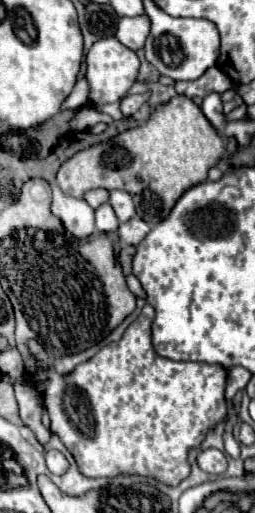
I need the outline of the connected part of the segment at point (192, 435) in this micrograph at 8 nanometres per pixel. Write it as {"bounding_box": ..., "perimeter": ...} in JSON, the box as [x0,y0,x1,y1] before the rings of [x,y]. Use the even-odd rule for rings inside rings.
{"bounding_box":[29,304,227,486],"perimeter":[[[145,304],[139,318],[129,324],[123,338],[101,348],[93,358],[79,364],[71,374],[59,376],[47,360],[47,354],[39,344],[31,342],[29,348],[39,360],[39,372],[29,376],[35,388],[45,396],[45,404],[51,416],[51,432],[61,438],[65,448],[73,454],[77,468],[87,478],[115,478],[115,476],[149,476],[167,486],[179,486],[189,474],[187,462],[189,450],[199,446],[205,436],[227,416],[225,408],[225,384],[227,370],[203,362],[175,362],[155,354],[151,346],[151,322],[155,310]],[[157,358],[157,376],[165,376],[161,390],[153,390],[153,360]],[[209,376],[219,376],[219,390],[207,390]]]}

